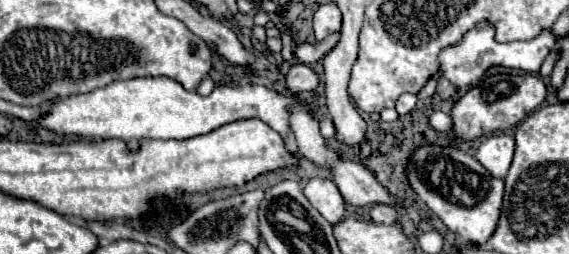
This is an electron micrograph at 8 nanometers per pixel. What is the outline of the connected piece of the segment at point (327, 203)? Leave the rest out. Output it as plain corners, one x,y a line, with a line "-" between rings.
312,178
304,188
304,196
332,226
344,220
344,200
332,180

